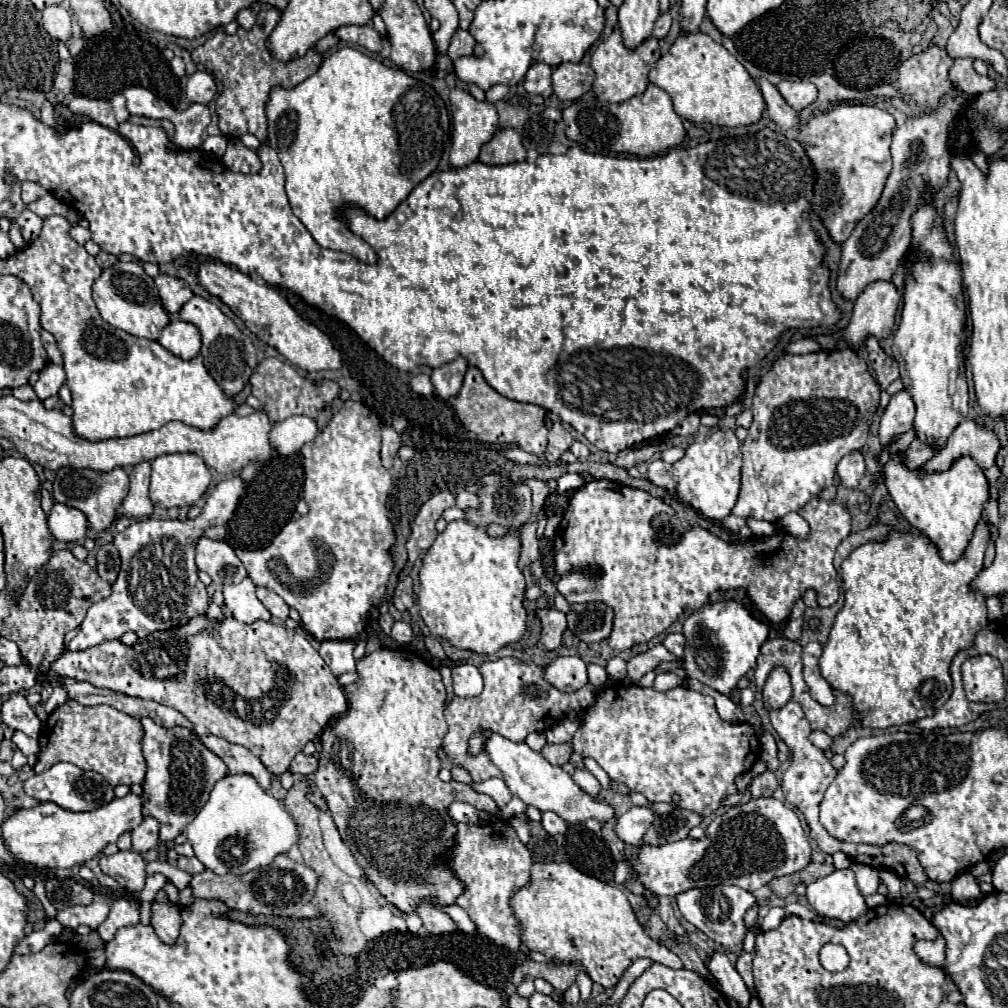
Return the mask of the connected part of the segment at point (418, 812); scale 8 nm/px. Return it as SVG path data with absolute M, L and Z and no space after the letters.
M380 648L368 656L364 656L362 660L358 660L356 664L358 668L358 674L360 674L360 680L350 684L350 686L344 686L344 692L346 692L346 698L348 698L348 712L344 716L340 716L336 722L328 724L328 728L324 728L320 740L322 740L322 754L320 754L320 766L316 770L316 788L324 794L326 798L326 804L332 812L332 818L338 826L338 832L344 840L344 844L350 848L350 852L354 854L356 862L360 864L360 868L364 870L364 876L372 882L372 886L376 888L376 892L380 894L380 898L384 898L388 904L396 906L400 912L404 914L412 914L416 912L416 908L422 904L422 902L428 902L428 904L434 904L434 906L450 906L456 902L456 898L464 892L464 884L462 880L450 870L448 866L448 850L456 844L456 822L450 818L448 814L448 806L456 800L464 800L470 804L474 804L475 808L484 810L490 813L497 811L497 805L486 794L478 794L472 786L468 784L460 784L460 782L442 782L438 778L438 770L442 766L440 758L438 758L438 750L442 748L442 738L446 736L446 720L444 720L444 706L446 706L446 688L442 684L442 676L436 668L428 666L424 660L416 658L416 656L402 656L398 650L388 650L388 648Z

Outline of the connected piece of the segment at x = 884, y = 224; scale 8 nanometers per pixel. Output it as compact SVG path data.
M944 96L936 112L908 118L892 136L892 172L886 180L878 204L856 224L842 246L838 290L844 298L856 298L872 280L890 280L896 266L908 254L912 244L912 214L918 206L936 198L936 192L948 184L950 148L948 124L954 114L964 110L964 98Z

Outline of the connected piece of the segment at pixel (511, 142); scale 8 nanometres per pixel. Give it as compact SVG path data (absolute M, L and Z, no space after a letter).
M500 130L488 144L482 146L480 162L498 166L498 164L512 164L526 160L526 148L520 142L516 130Z

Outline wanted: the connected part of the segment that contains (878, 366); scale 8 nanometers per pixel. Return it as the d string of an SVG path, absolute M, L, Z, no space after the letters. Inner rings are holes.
M868 336L866 348L868 348L868 358L870 358L870 362L872 362L874 370L876 370L876 380L882 386L880 410L884 410L888 406L888 402L890 402L890 396L886 394L886 386L898 378L898 366L896 366L896 362L892 358L888 358L882 352L882 348L880 348L880 344L878 344L878 340L874 336Z

